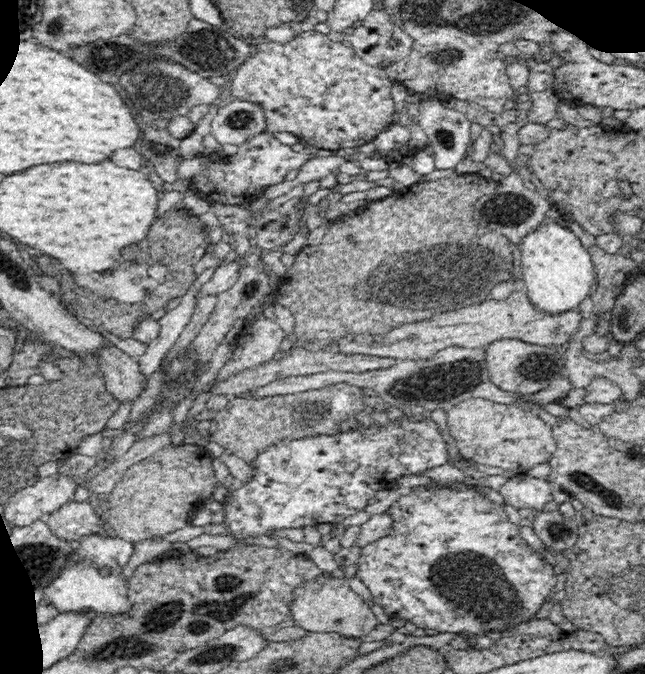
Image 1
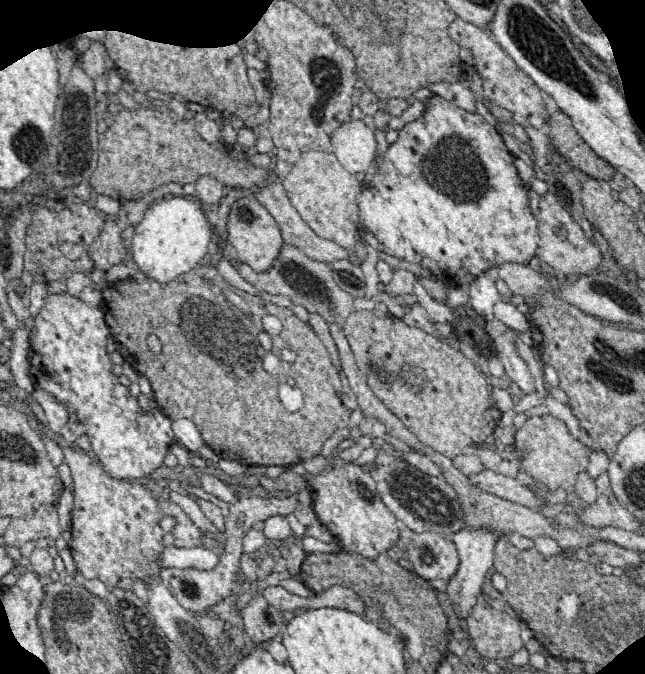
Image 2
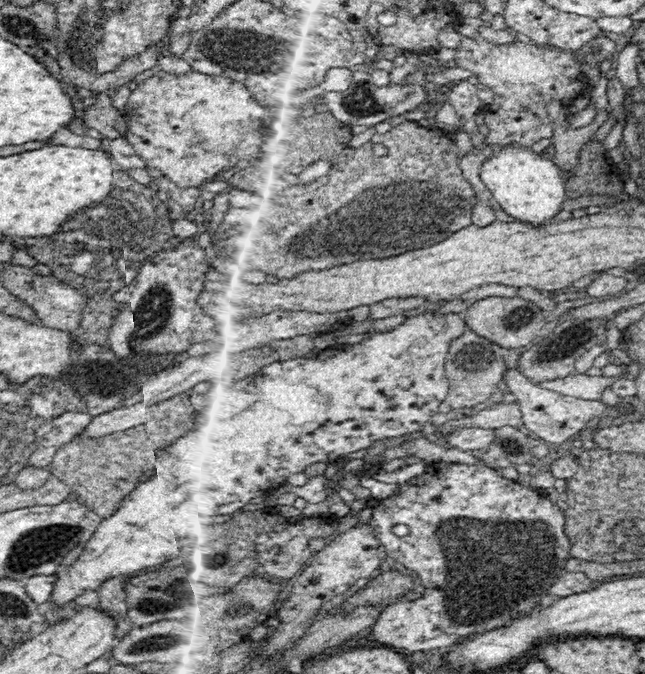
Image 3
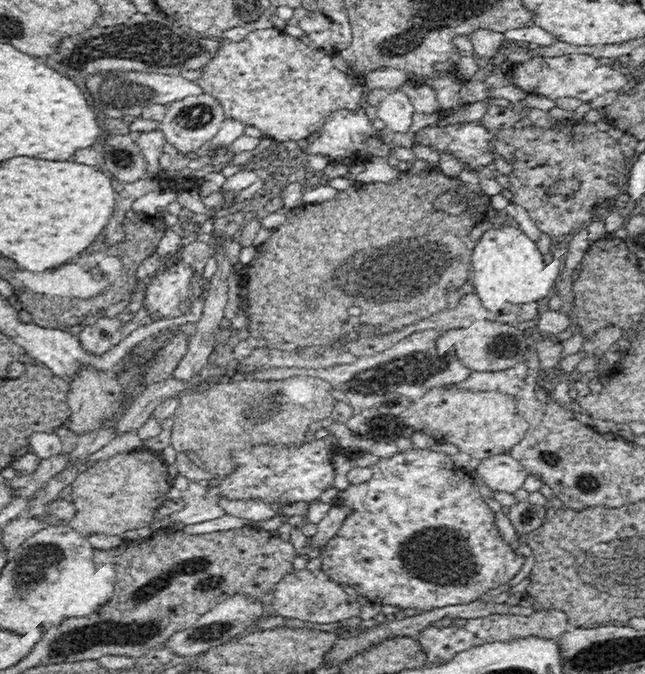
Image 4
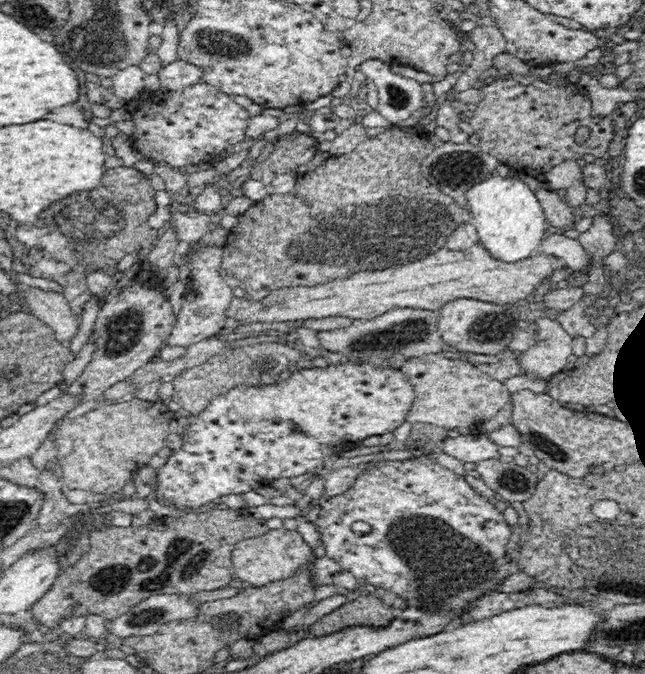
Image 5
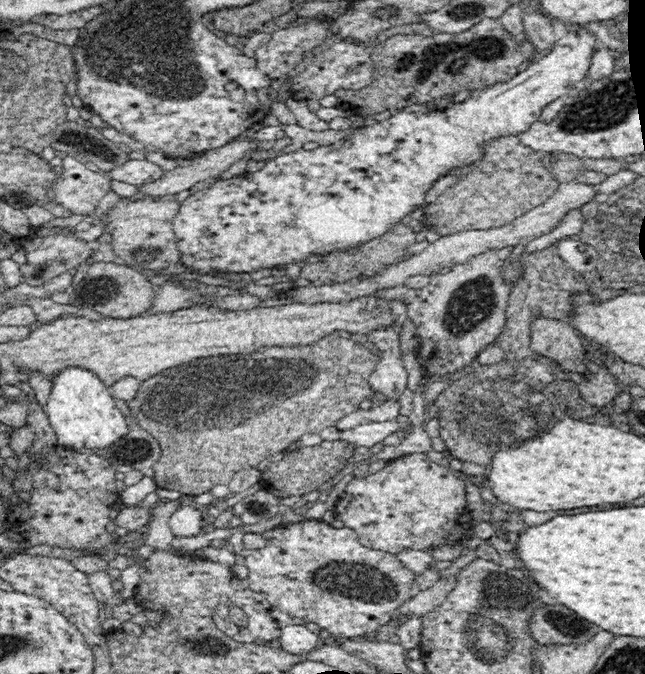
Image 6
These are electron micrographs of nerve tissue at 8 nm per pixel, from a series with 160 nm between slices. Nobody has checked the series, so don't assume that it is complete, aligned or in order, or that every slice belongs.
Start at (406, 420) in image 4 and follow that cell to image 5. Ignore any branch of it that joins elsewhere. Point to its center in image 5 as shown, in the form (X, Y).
(454, 395)

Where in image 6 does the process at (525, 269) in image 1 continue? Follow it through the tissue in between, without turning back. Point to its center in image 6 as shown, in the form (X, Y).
(81, 411)

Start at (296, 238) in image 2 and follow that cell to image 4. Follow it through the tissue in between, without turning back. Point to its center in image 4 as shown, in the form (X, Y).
(510, 381)

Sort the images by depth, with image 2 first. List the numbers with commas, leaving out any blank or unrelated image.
2, 4, 1, 5, 6, 3

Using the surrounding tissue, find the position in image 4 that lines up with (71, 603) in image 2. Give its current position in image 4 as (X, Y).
(243, 13)

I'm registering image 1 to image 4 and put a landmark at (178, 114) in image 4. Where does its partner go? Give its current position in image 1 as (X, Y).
(224, 124)

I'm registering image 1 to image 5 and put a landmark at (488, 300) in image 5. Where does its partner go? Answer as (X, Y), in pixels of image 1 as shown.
(541, 335)

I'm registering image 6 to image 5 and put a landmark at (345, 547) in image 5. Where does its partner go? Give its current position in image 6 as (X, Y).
(258, 70)

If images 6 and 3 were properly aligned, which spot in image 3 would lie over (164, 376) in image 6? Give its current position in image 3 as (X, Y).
(445, 241)

